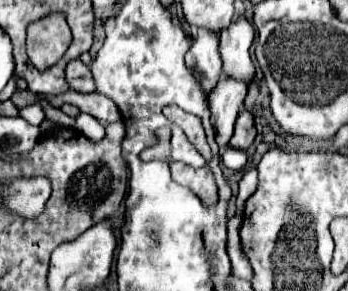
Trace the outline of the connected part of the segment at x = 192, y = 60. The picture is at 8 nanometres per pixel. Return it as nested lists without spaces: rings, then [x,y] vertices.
[[[206,28],[198,30],[196,42],[190,46],[186,54],[186,66],[196,74],[198,82],[202,84],[204,96],[214,90],[222,76],[222,60],[218,52],[218,36]]]

